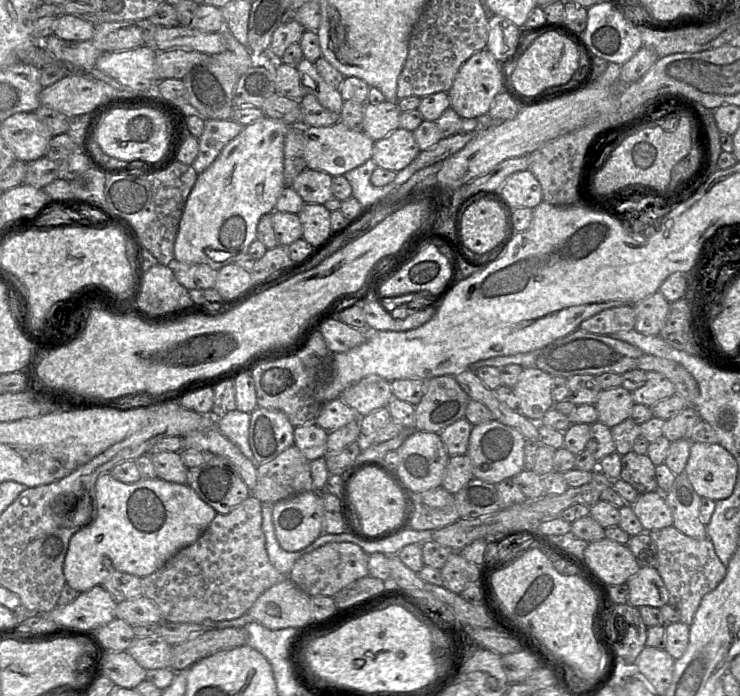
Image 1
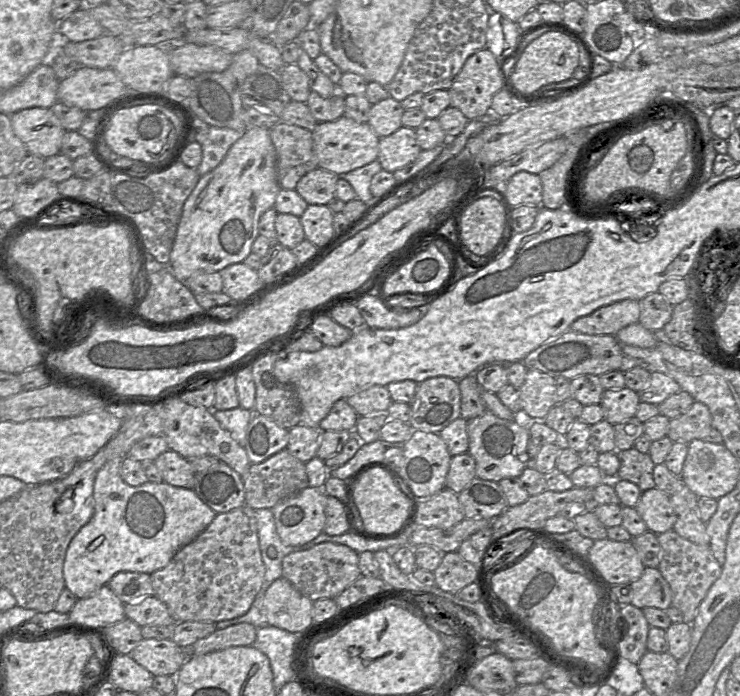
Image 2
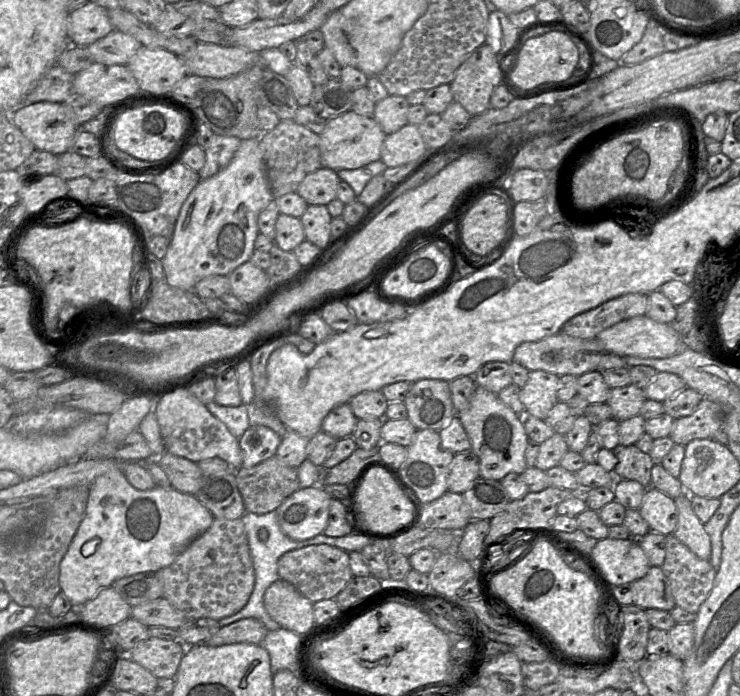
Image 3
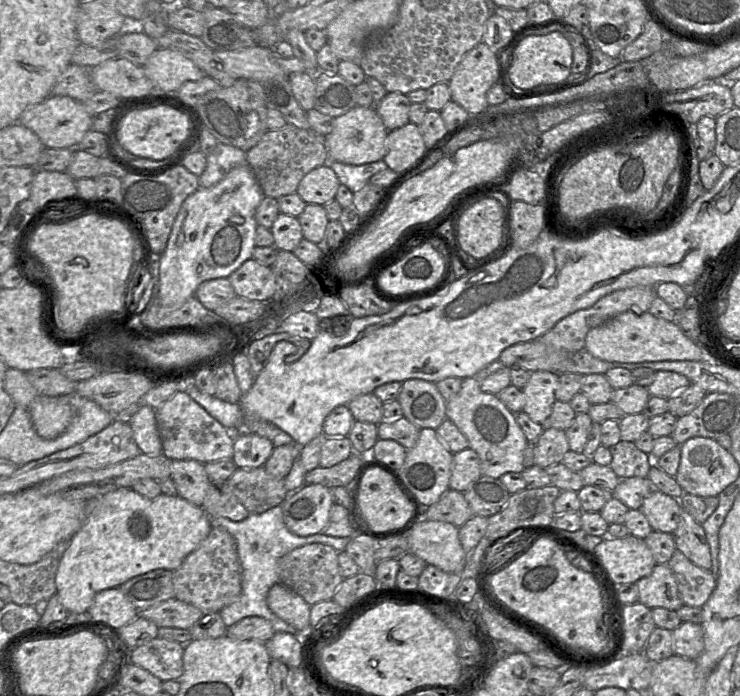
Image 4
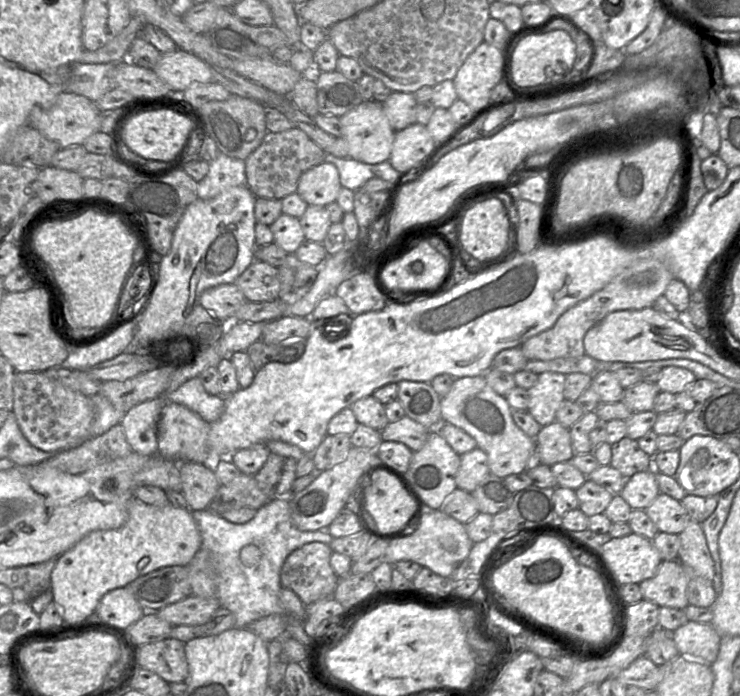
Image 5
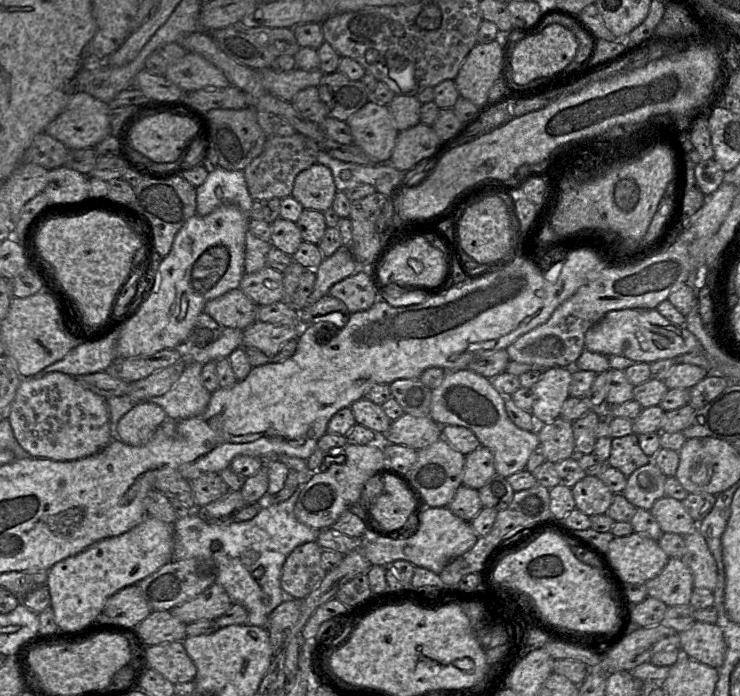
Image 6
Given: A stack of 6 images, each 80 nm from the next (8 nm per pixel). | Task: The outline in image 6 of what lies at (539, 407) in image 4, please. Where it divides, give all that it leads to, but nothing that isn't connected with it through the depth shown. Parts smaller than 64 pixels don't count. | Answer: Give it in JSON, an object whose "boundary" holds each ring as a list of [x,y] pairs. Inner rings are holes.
{"boundary":[[[545,369],[530,388],[533,393],[531,414],[537,424],[548,423],[561,416],[562,406],[570,396],[572,369]]]}

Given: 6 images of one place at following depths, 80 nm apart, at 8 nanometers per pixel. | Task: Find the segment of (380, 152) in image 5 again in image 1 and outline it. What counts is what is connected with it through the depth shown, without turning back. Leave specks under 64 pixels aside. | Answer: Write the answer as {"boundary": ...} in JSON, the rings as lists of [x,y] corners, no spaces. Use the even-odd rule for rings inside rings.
{"boundary":[[[341,121],[327,127],[304,127],[304,130],[308,169],[322,171],[332,177],[341,176],[372,158],[375,141],[362,130],[353,130]]]}

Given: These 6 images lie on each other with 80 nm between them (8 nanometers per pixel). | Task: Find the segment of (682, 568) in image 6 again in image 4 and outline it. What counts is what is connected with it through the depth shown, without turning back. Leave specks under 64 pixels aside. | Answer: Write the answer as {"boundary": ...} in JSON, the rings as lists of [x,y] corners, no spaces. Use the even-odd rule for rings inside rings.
{"boundary":[[[656,564],[650,575],[636,582],[639,602],[648,608],[666,608],[677,611],[684,605],[676,579],[668,564]]]}

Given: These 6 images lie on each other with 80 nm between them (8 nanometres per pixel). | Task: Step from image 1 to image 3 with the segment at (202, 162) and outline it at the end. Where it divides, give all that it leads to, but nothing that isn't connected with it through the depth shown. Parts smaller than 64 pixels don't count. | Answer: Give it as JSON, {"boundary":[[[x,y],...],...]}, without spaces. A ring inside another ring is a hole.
{"boundary":[[[213,133],[209,147],[205,148],[205,164],[198,172],[200,180],[210,178],[222,171],[232,160],[241,141],[237,137],[227,137]]]}

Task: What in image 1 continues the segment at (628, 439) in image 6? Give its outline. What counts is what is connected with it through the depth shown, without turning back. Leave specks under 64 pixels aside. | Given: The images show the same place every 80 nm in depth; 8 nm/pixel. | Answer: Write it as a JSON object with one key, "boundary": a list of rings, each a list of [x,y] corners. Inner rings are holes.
{"boundary":[[[631,450],[621,457],[620,479],[630,484],[638,494],[658,490],[655,465],[647,454]]]}

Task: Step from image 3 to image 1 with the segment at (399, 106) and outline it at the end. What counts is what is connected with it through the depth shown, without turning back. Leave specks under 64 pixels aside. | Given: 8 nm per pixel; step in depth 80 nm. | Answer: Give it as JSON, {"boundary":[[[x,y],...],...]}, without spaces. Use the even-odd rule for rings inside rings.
{"boundary":[[[387,100],[379,104],[366,102],[362,131],[373,141],[378,141],[400,128],[400,115],[398,103]]]}

